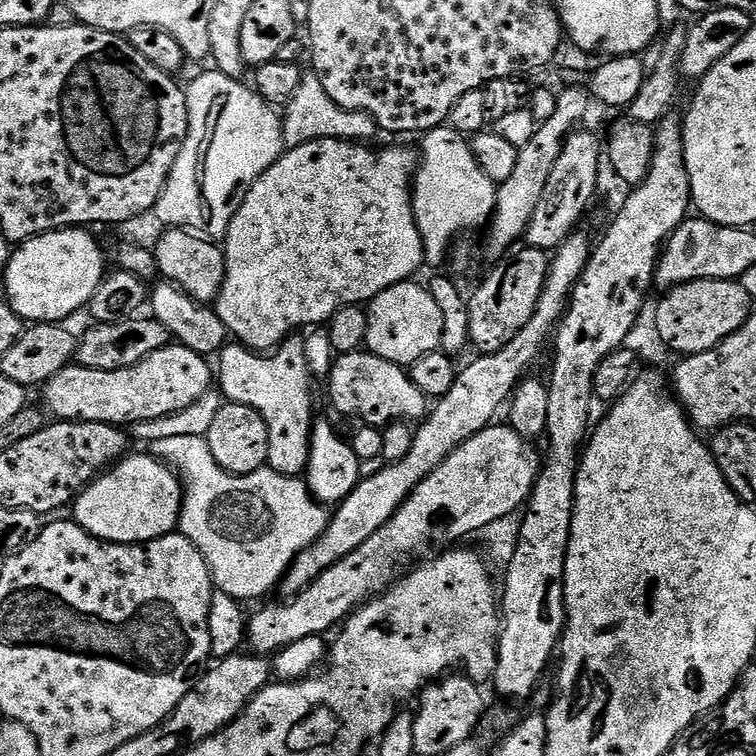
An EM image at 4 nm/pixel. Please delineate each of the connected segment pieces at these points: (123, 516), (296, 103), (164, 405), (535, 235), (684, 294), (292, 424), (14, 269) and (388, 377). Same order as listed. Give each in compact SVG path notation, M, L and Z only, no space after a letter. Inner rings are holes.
M128 454L96 477L74 500L74 519L91 536L108 540L111 544L145 544L163 536L173 535L180 522L180 507L184 505L182 481L165 461L151 455Z
M305 71L302 82L298 82L298 90L294 98L282 108L282 134L285 149L306 146L306 142L315 140L350 140L368 142L372 135L377 135L376 120L365 112L346 110L326 94L322 82L315 71Z
M170 342L162 350L154 350L142 362L138 362L129 368L118 370L94 370L69 366L62 369L54 378L50 378L43 385L43 407L47 409L57 421L81 420L82 422L102 422L103 424L115 424L117 426L129 426L128 424L140 424L143 420L160 420L163 416L176 416L187 408L192 408L196 400L200 400L208 392L208 387L213 387L214 372L208 369L209 361L200 356L194 350L190 350L184 344Z
M577 130L568 136L562 154L554 164L553 173L550 174L525 236L529 247L540 248L547 252L555 251L557 246L571 236L579 225L576 223L583 218L596 192L600 160L602 164L602 142L601 139L599 142L592 133L584 131Z
M695 280L667 289L661 296L664 297L656 308L656 332L666 347L673 348L684 356L692 356L695 352L705 352L718 346L725 338L733 336L754 312L754 302L750 294L746 294L743 286L734 280Z
M293 334L271 354L257 354L252 350L229 351L218 368L218 388L233 392L235 403L245 404L262 414L270 434L267 467L283 476L303 477L308 470L311 452L312 386L314 379L304 357L299 335Z
M77 226L74 228L60 228L56 232L43 232L41 236L35 236L29 240L23 241L19 245L20 248L12 257L8 260L8 269L4 272L4 280L2 280L2 286L8 292L8 301L10 306L20 315L21 320L25 322L31 322L32 324L60 324L67 316L72 316L75 312L83 313L88 307L90 298L94 298L94 290L98 290L98 286L104 280L106 275L106 267L104 268L104 262L106 264L106 252L103 248L100 249L100 244L91 236L89 229L84 226Z
M341 352L332 361L326 387L332 404L340 412L356 412L368 426L387 426L397 422L423 421L430 411L429 397L412 381L411 375L401 365L386 362L373 352Z

